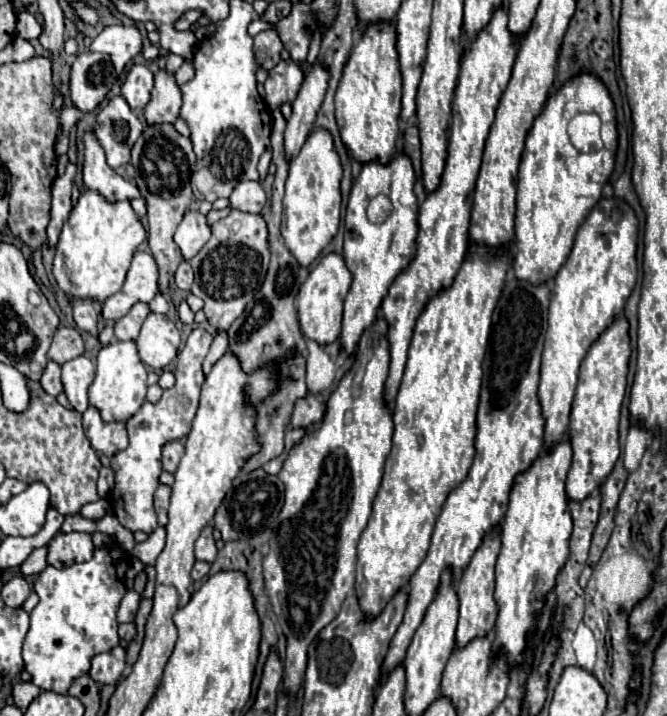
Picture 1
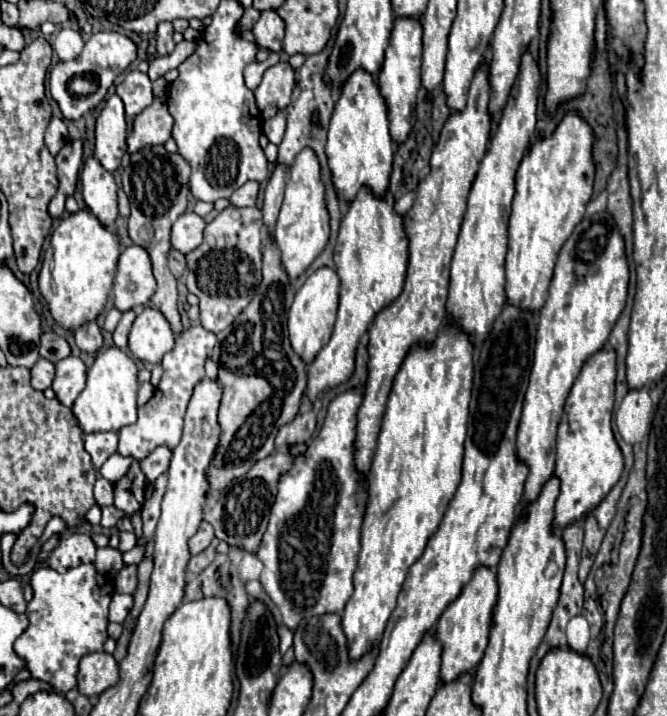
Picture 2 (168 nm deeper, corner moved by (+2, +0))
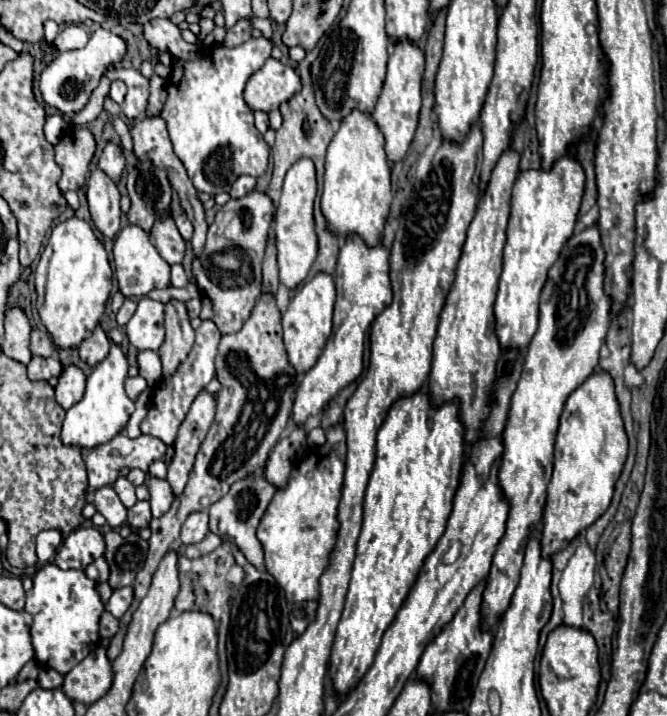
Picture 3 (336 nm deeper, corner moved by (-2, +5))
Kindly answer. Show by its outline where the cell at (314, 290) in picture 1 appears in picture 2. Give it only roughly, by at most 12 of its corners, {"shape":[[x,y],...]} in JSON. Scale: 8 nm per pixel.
{"shape":[[316,269],[288,311],[292,349],[312,363],[332,335],[340,277]]}

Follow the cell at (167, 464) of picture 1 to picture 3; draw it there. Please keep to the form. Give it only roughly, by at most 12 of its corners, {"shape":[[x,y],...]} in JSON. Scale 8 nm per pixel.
{"shape":[[118,434],[84,452],[88,492],[164,460],[160,438]]}

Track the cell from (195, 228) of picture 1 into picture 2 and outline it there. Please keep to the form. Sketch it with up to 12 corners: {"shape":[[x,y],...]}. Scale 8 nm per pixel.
{"shape":[[180,215],[172,247],[184,255],[200,247],[204,219]]}

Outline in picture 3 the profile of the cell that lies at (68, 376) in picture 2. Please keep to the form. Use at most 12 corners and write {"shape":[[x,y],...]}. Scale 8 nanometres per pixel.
{"shape":[[68,366],[56,386],[56,402],[68,410],[84,396],[86,376]]}

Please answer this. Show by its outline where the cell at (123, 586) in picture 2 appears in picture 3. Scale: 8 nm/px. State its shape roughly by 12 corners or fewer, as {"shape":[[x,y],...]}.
{"shape":[[132,532],[104,534],[112,588],[132,586],[148,542]]}

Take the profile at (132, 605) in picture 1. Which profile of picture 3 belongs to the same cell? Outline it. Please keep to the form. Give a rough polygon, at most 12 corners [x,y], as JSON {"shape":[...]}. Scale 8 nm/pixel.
{"shape":[[132,586],[116,588],[106,610],[120,618],[132,602]]}

